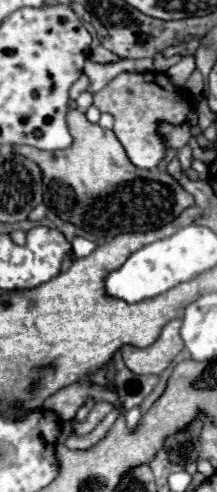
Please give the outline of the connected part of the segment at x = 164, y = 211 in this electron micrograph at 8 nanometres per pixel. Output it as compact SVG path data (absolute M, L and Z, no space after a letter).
M80 110L68 112L68 128L74 136L74 144L68 150L44 152L32 146L16 148L18 154L42 168L44 204L54 208L62 220L80 226L96 238L114 238L122 232L148 232L162 228L192 206L192 194L188 194L164 168L156 168L152 174L150 170L132 166L112 130L88 122Z

